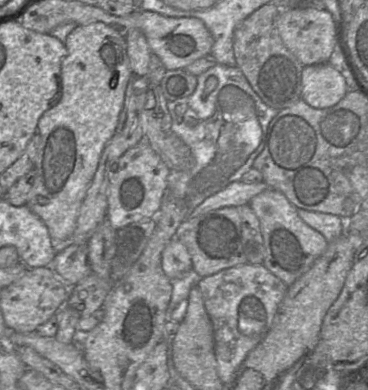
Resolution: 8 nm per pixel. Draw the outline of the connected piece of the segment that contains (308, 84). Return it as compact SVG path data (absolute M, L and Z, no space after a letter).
M328 63L304 66L301 99L317 109L336 105L348 92L345 78Z

